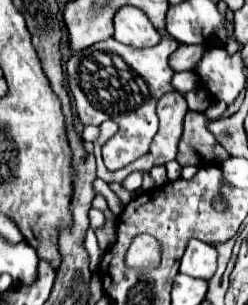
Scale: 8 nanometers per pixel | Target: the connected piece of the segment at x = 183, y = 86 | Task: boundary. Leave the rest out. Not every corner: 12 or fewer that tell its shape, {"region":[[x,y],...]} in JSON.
{"region":[[194,70],[176,72],[172,86],[182,94],[198,86]]}

